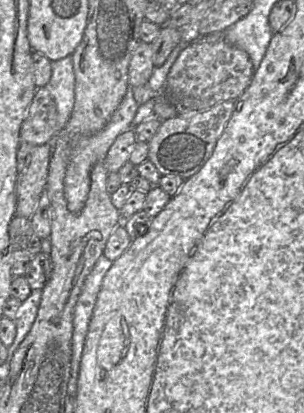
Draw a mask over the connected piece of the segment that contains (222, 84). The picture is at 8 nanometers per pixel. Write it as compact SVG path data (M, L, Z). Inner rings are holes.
M222 33L204 35L189 43L171 66L162 93L178 115L194 115L216 104L239 98L253 78L249 55L229 44Z

